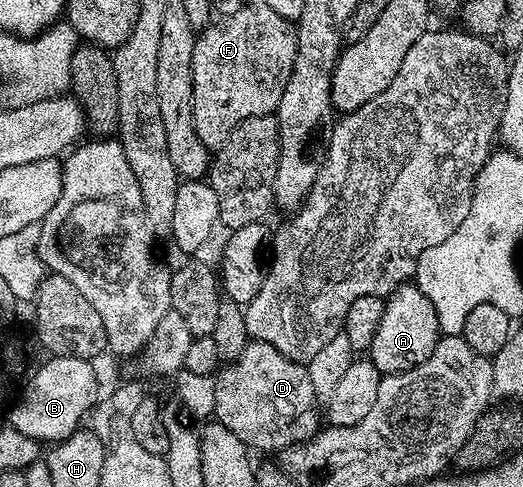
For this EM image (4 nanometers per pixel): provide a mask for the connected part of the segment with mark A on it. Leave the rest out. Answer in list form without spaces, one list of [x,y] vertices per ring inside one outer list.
[[[409,282],[395,288],[384,301],[382,322],[378,325],[378,334],[368,347],[367,355],[382,374],[405,372],[430,358],[434,346],[439,342],[442,333],[438,326],[438,314],[426,294],[415,283]]]

